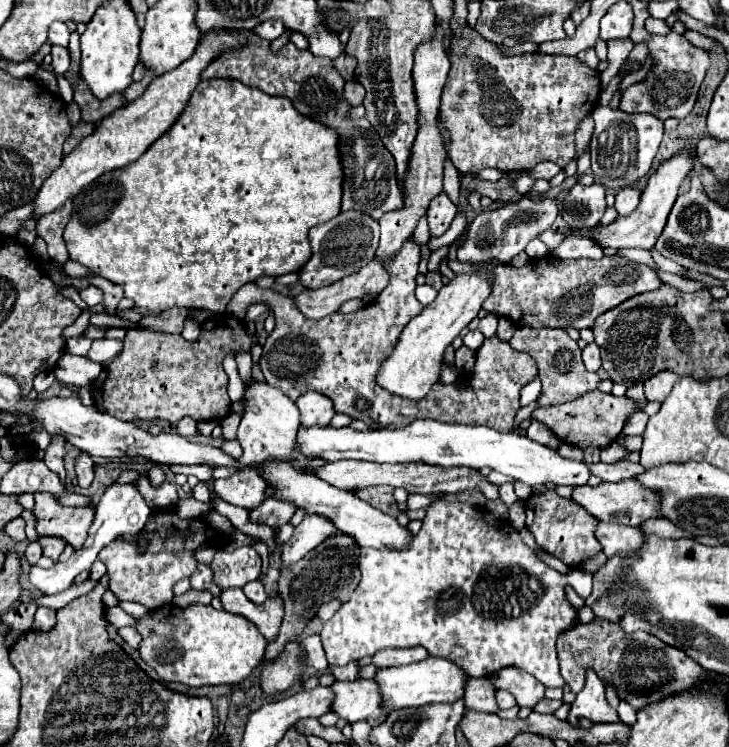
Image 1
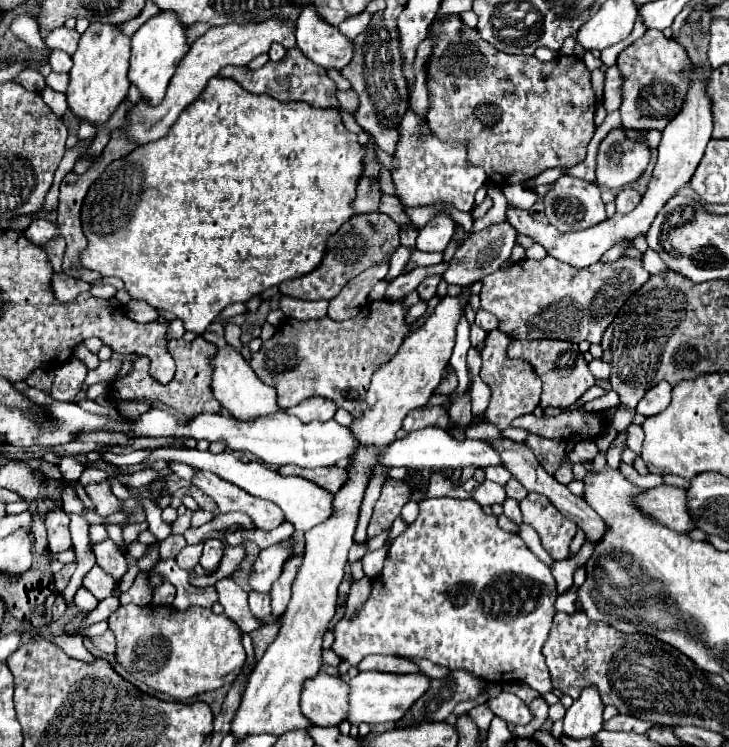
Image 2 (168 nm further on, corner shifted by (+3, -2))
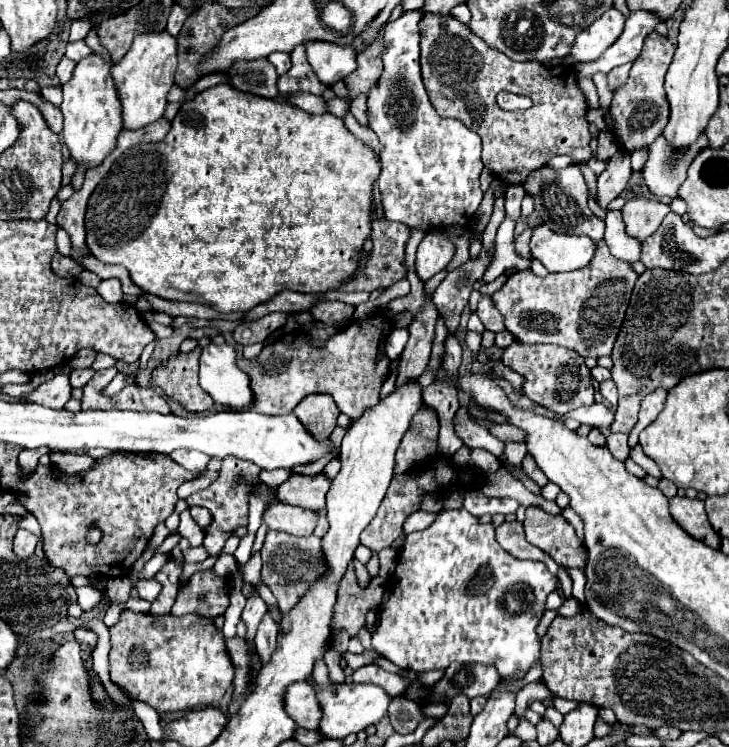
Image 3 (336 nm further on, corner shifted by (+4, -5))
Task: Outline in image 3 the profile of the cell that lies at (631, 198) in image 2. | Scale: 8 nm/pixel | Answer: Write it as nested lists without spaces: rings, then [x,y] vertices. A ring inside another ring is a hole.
[[[629,199],[623,207],[623,221],[625,221],[625,231],[629,237],[643,241],[651,233],[657,231],[661,225],[663,217],[669,213],[669,205],[653,201],[653,199]]]

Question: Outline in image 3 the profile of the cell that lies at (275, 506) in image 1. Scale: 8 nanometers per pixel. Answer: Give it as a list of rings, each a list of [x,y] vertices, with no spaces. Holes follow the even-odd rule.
[[[225,457],[221,463],[221,471],[219,471],[219,479],[215,483],[211,483],[207,489],[191,495],[187,499],[189,505],[201,505],[207,507],[213,515],[213,523],[205,529],[205,549],[209,551],[209,555],[219,555],[225,541],[231,537],[231,533],[241,527],[247,525],[247,513],[249,513],[249,495],[253,493],[253,489],[257,485],[261,485],[259,479],[261,469],[257,465],[253,465],[251,461],[239,461],[237,457]]]

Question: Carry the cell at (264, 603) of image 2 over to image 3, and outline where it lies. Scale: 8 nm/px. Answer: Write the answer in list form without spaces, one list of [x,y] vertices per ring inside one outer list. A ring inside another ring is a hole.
[[[269,613],[263,617],[263,621],[261,621],[259,629],[257,629],[257,641],[255,641],[255,645],[257,645],[257,653],[259,653],[261,663],[263,665],[269,663],[271,655],[273,655],[273,651],[277,647],[277,625],[271,619]]]

